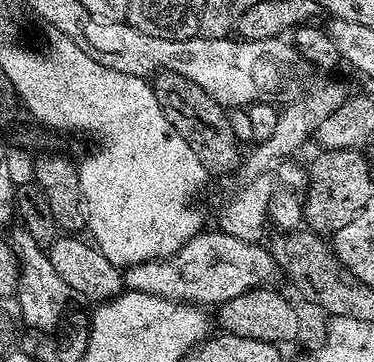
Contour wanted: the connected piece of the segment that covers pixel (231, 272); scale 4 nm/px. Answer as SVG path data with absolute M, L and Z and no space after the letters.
M202 229L165 259L152 259L146 263L131 263L124 268L124 286L131 291L142 291L149 296L206 305L222 305L253 288L268 284L279 268L273 262L273 252L260 242L249 243L229 236L220 229Z

